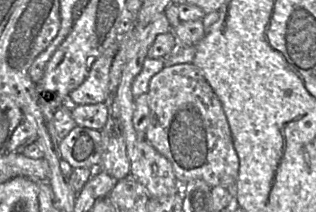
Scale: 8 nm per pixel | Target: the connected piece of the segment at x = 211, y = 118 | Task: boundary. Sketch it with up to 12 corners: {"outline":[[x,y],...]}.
{"outline":[[193,63],[150,79],[146,140],[178,182],[233,188],[239,158]]}

